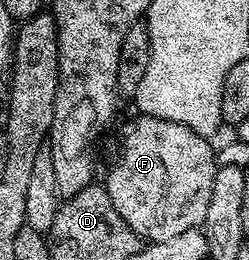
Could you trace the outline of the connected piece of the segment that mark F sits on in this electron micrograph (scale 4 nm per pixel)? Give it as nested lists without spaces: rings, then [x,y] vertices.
[[[143,114],[137,115],[137,120],[133,122],[132,129],[124,136],[124,141],[120,144],[120,164],[116,164],[108,172],[108,180],[106,179],[106,187],[110,194],[110,202],[114,202],[114,210],[118,210],[118,214],[122,214],[122,222],[126,222],[126,226],[130,226],[130,230],[134,230],[134,234],[138,234],[141,241],[151,242],[154,244],[164,244],[170,238],[178,238],[178,234],[186,234],[187,232],[199,229],[206,218],[206,210],[210,206],[210,190],[214,186],[214,178],[216,177],[216,169],[218,167],[218,156],[205,137],[194,134],[189,128],[184,128],[180,124],[172,124],[168,120],[159,120],[153,116]]]

